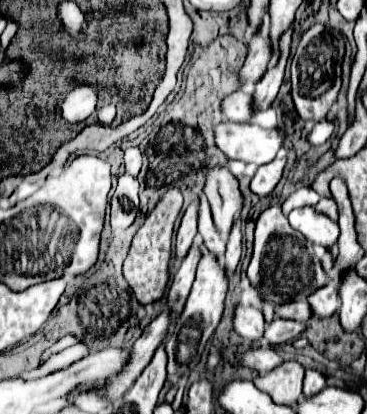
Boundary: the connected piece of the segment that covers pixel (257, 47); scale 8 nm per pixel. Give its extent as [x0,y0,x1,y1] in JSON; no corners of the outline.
[238,27,270,85]

